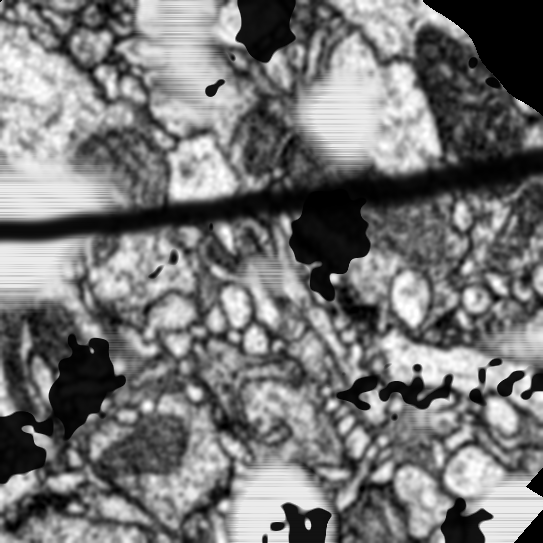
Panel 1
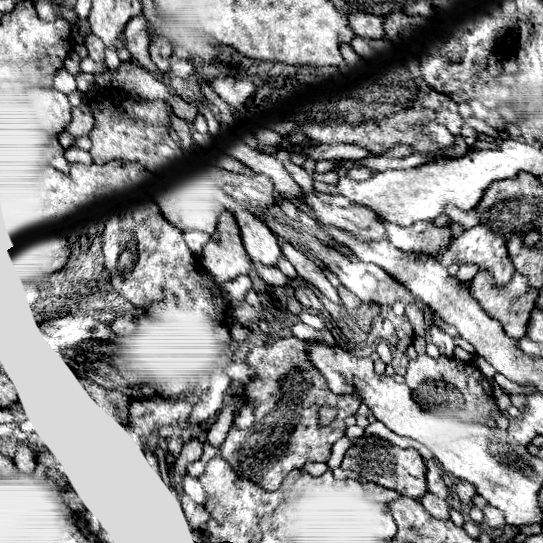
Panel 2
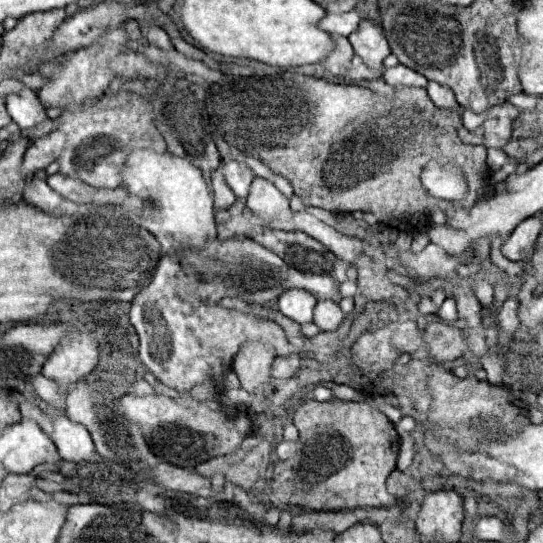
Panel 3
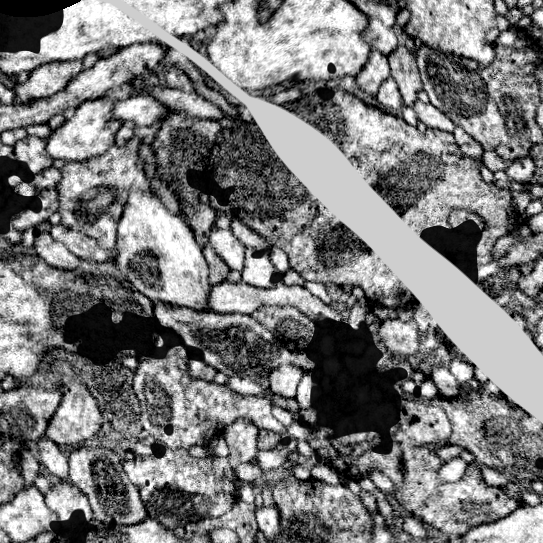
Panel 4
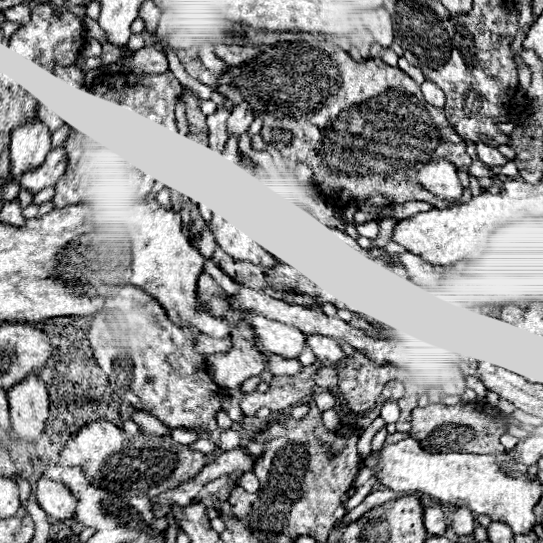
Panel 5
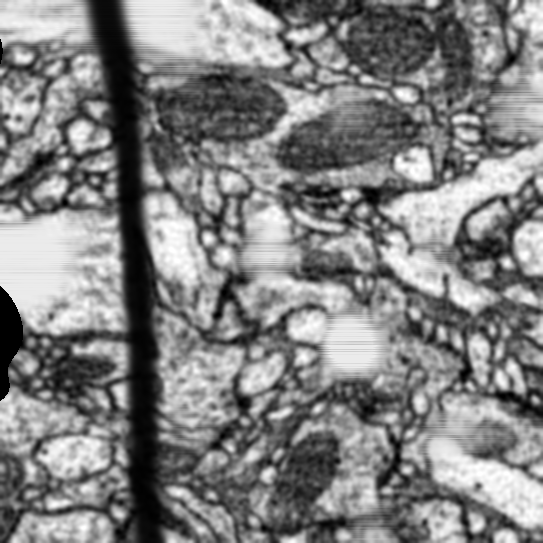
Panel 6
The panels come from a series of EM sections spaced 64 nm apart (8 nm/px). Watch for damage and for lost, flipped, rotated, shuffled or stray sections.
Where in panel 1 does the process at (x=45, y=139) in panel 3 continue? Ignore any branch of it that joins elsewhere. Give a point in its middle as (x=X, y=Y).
(x=134, y=51)

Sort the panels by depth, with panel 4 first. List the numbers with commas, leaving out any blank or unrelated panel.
4, 3, 1, 6, 5, 2

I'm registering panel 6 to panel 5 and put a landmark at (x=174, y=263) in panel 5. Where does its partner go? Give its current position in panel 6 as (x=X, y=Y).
(x=198, y=284)

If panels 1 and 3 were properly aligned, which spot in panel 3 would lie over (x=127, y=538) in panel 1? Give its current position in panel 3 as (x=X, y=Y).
(x=357, y=539)

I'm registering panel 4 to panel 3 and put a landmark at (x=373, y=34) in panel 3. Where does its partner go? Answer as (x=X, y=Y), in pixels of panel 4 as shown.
(x=408, y=62)

